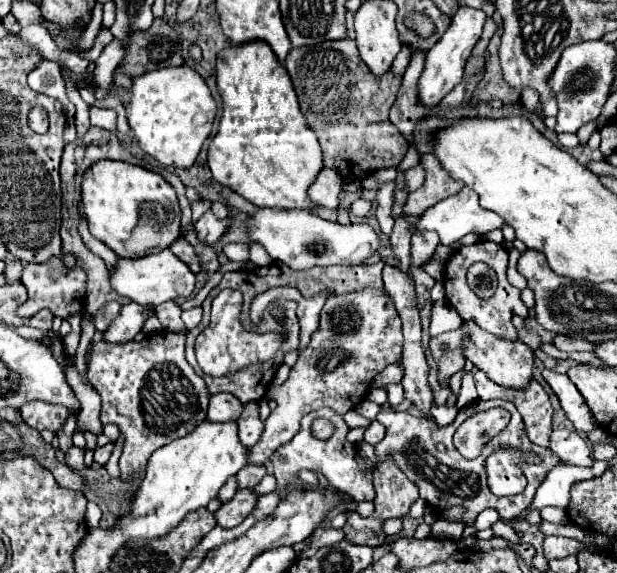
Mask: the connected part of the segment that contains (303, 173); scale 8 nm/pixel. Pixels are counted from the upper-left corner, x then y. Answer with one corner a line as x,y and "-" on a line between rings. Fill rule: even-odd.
249,41
239,47
233,45
223,49
217,55
217,89
223,99
223,115
219,131
207,151
207,163
215,181
227,185
259,207
311,209
315,203
307,199
305,191
323,169
323,155
313,131
307,127
307,121
299,111
289,73
279,63
273,49
265,41

